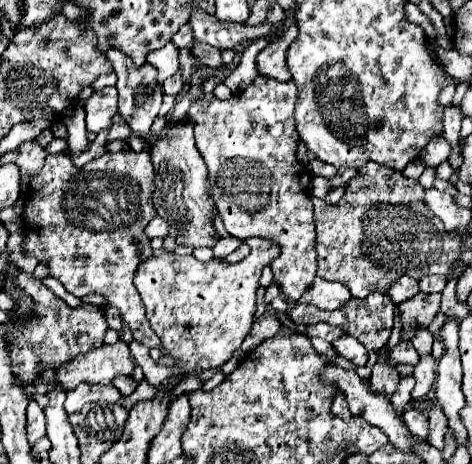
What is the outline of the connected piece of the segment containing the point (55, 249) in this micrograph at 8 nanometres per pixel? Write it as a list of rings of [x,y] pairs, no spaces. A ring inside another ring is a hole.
[[[127,147],[119,153],[105,153],[103,157],[89,161],[81,169],[71,163],[71,157],[67,153],[47,155],[43,169],[35,173],[31,179],[23,221],[25,221],[27,255],[45,261],[49,265],[51,277],[59,279],[63,287],[75,297],[83,297],[89,293],[103,295],[109,305],[115,305],[121,311],[123,321],[129,325],[133,337],[139,343],[147,345],[149,349],[151,347],[161,349],[159,337],[155,337],[155,331],[147,325],[143,301],[139,301],[139,293],[135,293],[133,285],[133,275],[137,265],[153,255],[151,241],[145,235],[147,223],[155,217],[155,207],[151,203],[155,189],[153,181],[155,173],[147,149],[133,151],[131,147]]]

